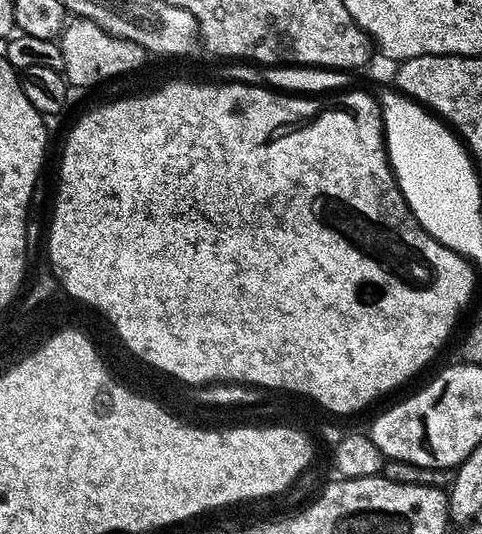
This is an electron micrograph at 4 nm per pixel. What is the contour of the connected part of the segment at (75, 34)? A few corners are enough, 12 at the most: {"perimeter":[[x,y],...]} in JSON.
{"perimeter":[[68,20],[57,42],[72,86],[141,68],[146,49],[95,21]]}

